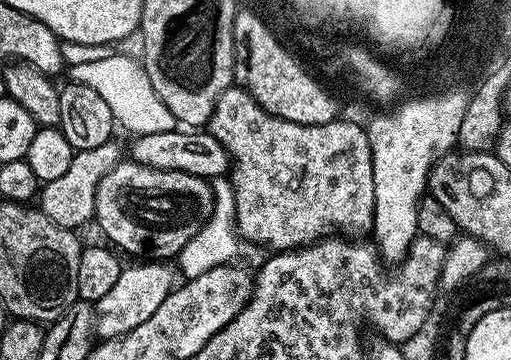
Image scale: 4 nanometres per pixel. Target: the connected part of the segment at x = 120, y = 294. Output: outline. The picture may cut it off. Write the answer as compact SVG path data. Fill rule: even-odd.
M144 261L142 265L125 266L116 284L95 302L97 312L95 334L101 339L112 339L114 336L132 332L154 315L158 306L174 289L175 268L164 261ZM173 267L173 269L171 268Z

